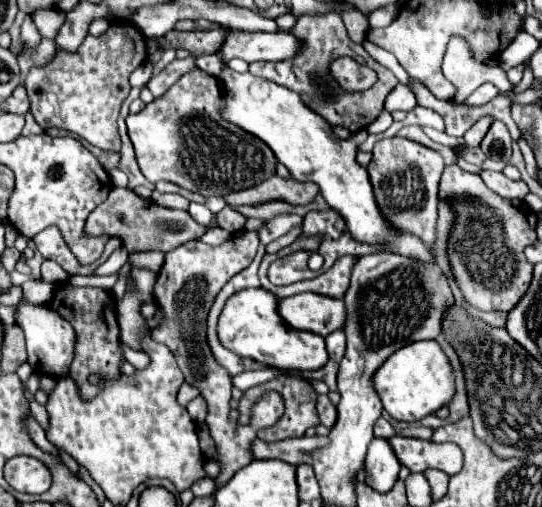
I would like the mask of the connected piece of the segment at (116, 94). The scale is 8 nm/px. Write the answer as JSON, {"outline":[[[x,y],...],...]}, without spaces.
{"outline":[[[117,20],[111,22],[109,30],[101,36],[87,36],[85,42],[75,50],[55,50],[51,60],[43,66],[33,66],[27,74],[25,80],[25,90],[31,100],[31,112],[41,128],[65,128],[69,132],[75,132],[77,136],[85,138],[89,144],[103,148],[103,150],[119,150],[121,148],[121,138],[117,130],[117,118],[119,118],[119,108],[123,100],[127,98],[131,86],[129,86],[129,76],[133,70],[137,70],[143,62],[147,60],[147,38],[139,28],[135,28],[127,20]]]}

